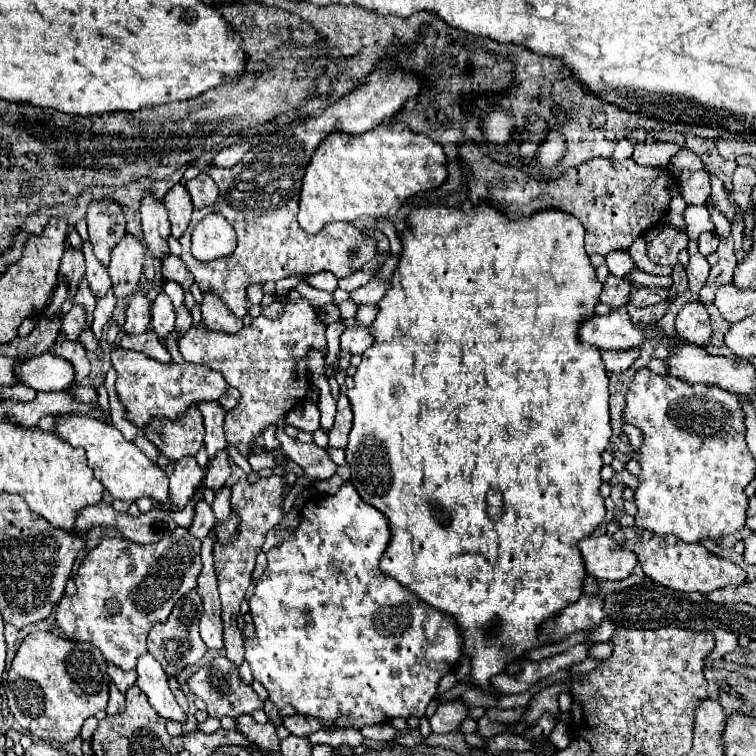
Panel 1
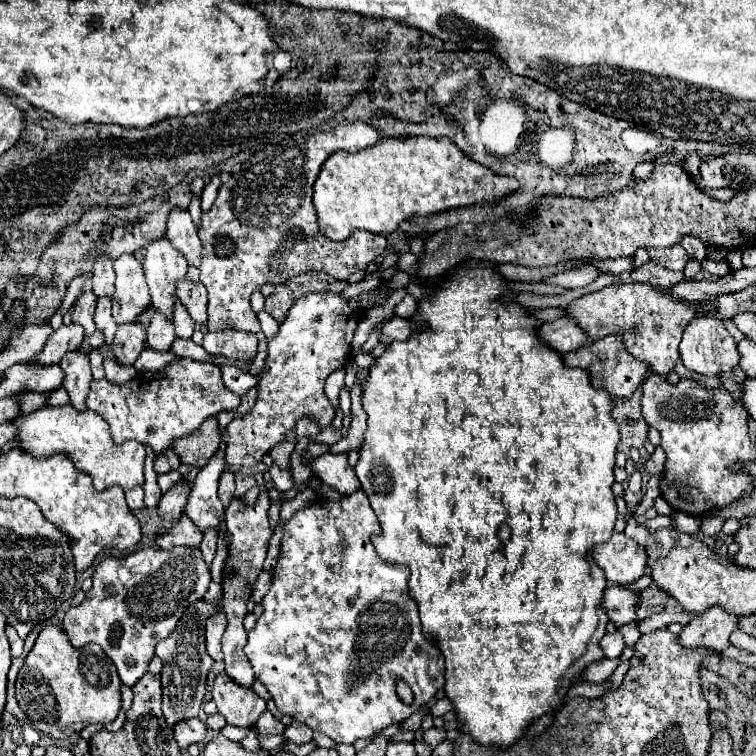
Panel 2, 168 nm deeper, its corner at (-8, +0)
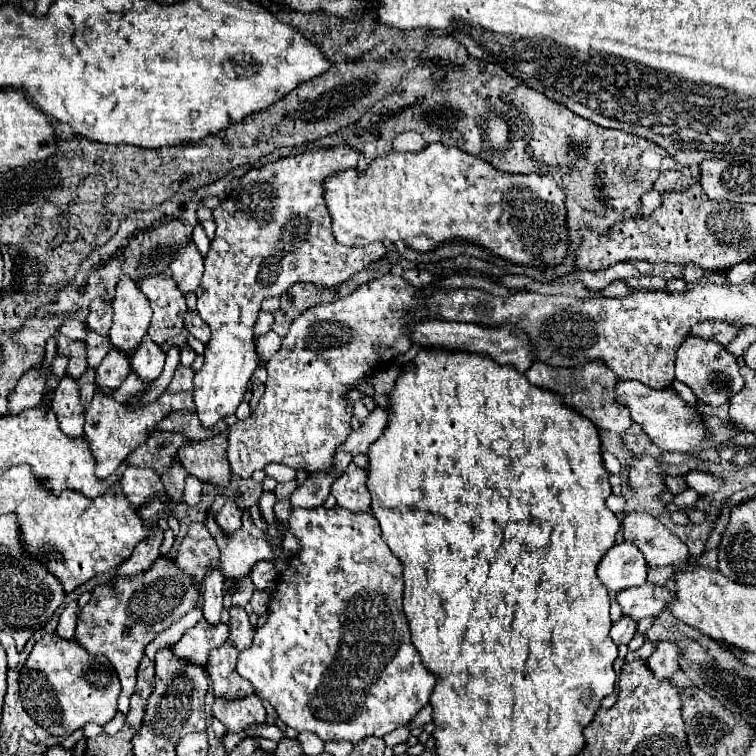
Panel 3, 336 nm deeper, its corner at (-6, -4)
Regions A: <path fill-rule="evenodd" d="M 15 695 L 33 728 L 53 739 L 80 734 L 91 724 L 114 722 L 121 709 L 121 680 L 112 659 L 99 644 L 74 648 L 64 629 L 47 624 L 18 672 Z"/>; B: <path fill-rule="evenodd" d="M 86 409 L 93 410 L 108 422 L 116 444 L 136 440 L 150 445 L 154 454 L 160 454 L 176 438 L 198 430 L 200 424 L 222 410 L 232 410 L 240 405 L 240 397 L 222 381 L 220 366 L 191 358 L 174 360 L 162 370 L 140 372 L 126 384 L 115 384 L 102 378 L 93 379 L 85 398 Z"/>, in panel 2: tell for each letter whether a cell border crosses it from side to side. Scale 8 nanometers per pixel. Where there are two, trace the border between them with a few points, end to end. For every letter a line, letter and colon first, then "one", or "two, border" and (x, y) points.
A: one
B: one

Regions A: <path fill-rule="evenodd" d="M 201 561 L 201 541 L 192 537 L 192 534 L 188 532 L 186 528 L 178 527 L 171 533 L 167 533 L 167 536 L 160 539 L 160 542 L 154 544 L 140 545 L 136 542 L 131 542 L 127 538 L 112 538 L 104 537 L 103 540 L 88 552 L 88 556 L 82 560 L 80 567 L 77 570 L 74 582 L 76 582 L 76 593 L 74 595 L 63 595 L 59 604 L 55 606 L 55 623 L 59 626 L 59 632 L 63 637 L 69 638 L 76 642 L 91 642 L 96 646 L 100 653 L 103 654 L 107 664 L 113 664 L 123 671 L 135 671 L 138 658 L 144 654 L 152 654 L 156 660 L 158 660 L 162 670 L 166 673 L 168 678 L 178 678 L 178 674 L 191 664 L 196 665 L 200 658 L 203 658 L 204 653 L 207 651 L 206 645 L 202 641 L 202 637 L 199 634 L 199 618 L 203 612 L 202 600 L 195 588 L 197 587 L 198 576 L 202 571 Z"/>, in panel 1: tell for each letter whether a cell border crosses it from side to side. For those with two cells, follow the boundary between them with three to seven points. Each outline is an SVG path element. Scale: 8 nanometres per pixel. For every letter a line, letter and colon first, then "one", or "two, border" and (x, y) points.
A: two, border (194, 590), (186, 593), (173, 606), (166, 619), (158, 622), (148, 632), (148, 652)

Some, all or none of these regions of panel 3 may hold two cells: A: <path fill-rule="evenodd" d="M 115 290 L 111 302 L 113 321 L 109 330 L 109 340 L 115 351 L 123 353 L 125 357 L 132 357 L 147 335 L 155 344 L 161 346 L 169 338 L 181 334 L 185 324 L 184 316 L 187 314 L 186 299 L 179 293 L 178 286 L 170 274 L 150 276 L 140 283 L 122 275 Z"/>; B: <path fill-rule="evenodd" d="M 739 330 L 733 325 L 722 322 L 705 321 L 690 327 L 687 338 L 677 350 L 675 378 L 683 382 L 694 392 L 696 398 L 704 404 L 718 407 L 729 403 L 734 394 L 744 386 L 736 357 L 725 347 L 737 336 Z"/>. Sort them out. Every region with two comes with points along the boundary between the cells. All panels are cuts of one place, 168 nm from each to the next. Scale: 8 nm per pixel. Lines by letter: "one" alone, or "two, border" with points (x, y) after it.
A: two, border (139, 283), (138, 288), (145, 296), (151, 313), (147, 334)
B: two, border (687, 337), (694, 336), (703, 340), (712, 340), (724, 347)

